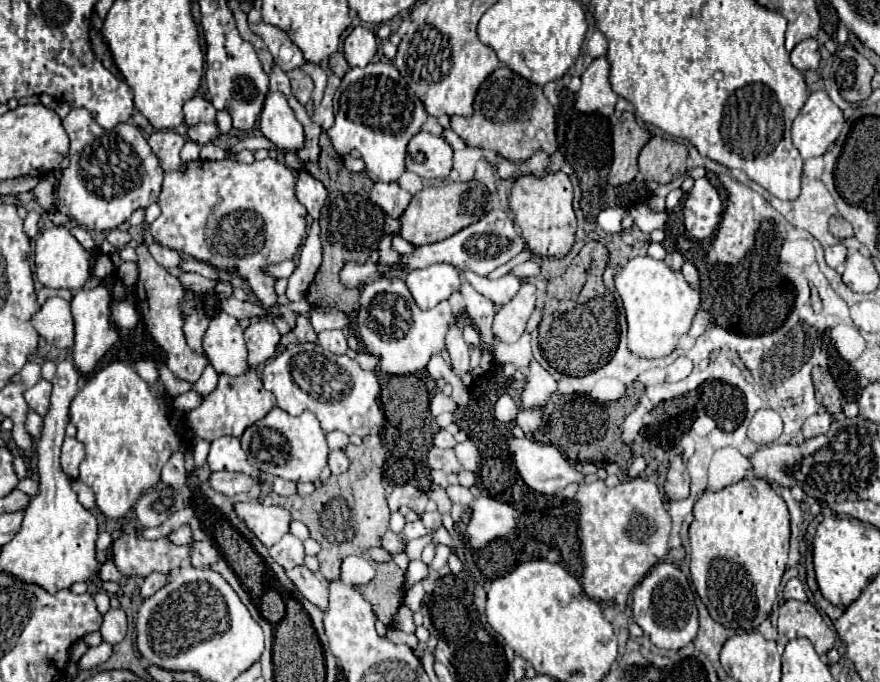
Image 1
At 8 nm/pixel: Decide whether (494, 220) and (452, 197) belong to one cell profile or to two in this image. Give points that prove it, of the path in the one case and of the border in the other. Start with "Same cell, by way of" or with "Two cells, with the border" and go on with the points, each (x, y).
Two cells, with the border (414, 247), (438, 243), (443, 241), (443, 239), (448, 239), (451, 235), (461, 231), (461, 229), (482, 219), (494, 206)

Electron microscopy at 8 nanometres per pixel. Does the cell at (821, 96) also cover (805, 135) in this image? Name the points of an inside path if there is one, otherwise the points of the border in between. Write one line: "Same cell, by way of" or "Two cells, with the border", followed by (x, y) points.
Same cell, by way of (816, 129)

